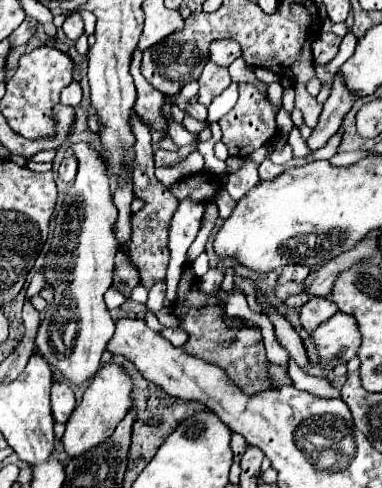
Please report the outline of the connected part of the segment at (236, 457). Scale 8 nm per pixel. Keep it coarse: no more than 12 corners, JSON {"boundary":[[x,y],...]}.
{"boundary":[[233,434],[231,450],[233,462],[241,462],[247,442],[243,436]]}

